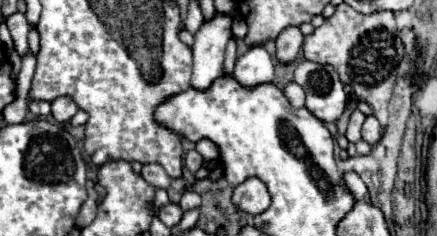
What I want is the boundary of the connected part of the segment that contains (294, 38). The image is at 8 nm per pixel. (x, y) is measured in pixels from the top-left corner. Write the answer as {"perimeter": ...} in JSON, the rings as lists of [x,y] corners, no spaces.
{"perimeter":[[[296,26],[286,28],[284,32],[280,32],[280,36],[276,38],[276,58],[280,64],[290,64],[296,60],[300,46],[302,46],[302,32]]]}

